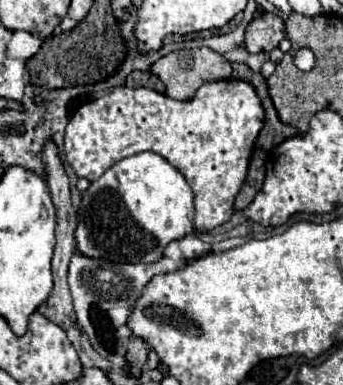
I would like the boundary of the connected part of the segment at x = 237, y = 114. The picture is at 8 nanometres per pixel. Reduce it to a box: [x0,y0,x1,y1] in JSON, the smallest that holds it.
[64,82,264,230]

